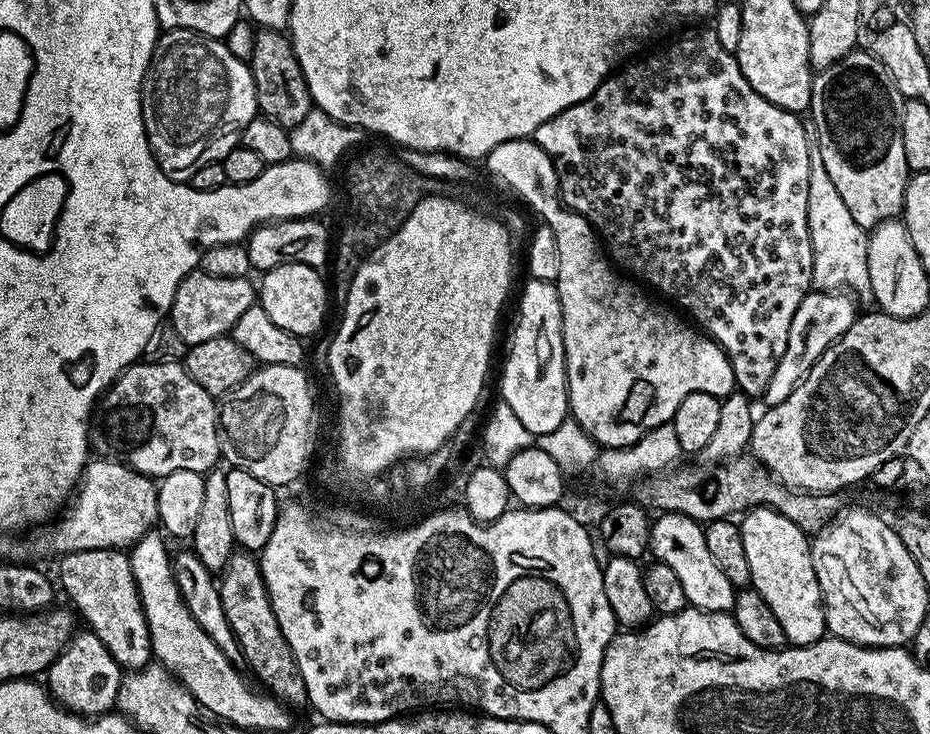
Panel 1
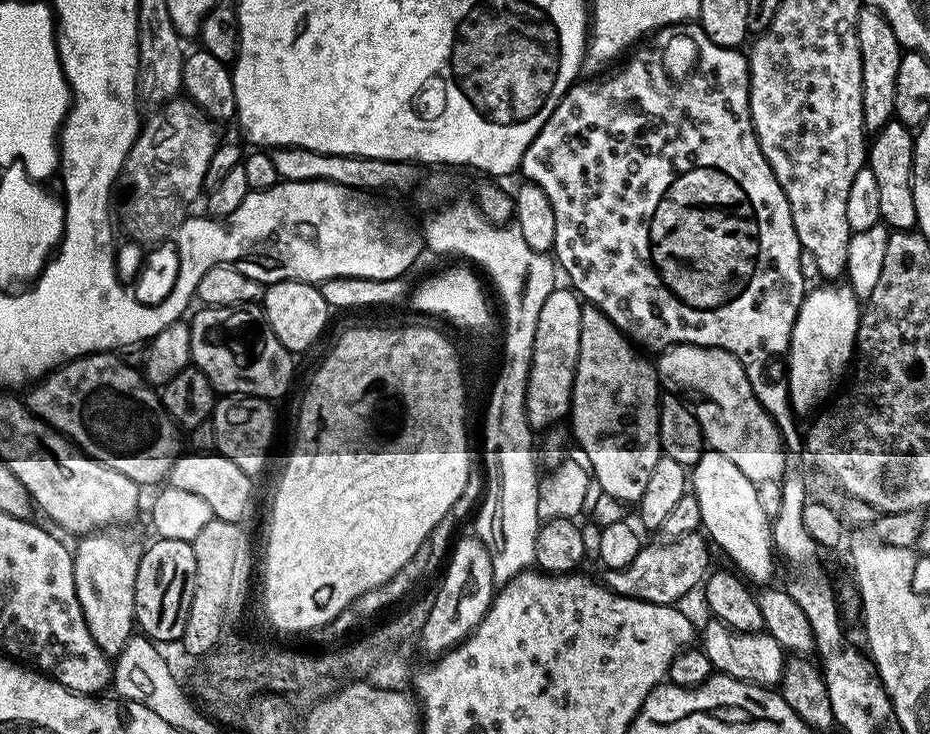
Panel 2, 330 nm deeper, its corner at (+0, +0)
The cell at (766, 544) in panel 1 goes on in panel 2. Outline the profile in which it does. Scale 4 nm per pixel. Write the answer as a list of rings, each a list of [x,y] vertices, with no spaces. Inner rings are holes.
[[[706,450],[690,469],[690,484],[696,494],[700,523],[707,539],[736,563],[735,569],[747,581],[756,586],[771,585],[778,553],[772,546],[772,520],[762,510],[757,481],[746,478],[726,454]]]

